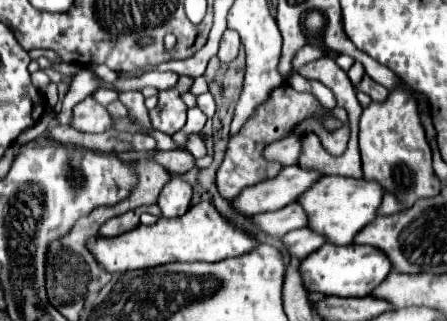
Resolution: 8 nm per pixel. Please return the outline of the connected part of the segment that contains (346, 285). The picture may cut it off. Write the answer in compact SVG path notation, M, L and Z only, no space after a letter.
M327 244L313 252L311 256L307 256L301 264L303 266L299 270L307 290L321 292L327 296L369 296L375 290L375 286L379 286L393 270L391 260L381 250L361 244L347 246Z

